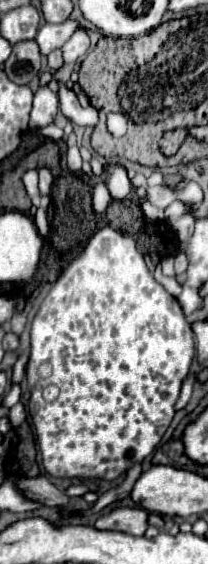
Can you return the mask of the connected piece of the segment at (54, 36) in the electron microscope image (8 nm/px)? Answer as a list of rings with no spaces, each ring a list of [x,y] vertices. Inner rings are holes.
[[[68,17],[64,23],[58,23],[58,25],[46,23],[44,27],[40,27],[38,35],[36,35],[36,41],[40,45],[40,53],[48,55],[50,51],[62,47],[78,27],[80,27],[80,23],[74,21],[72,17]]]

